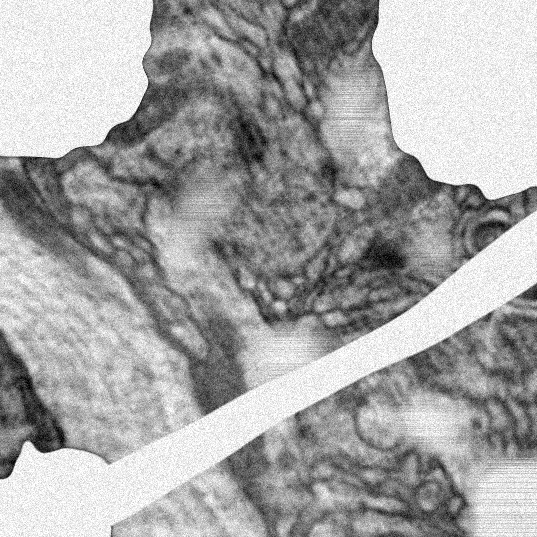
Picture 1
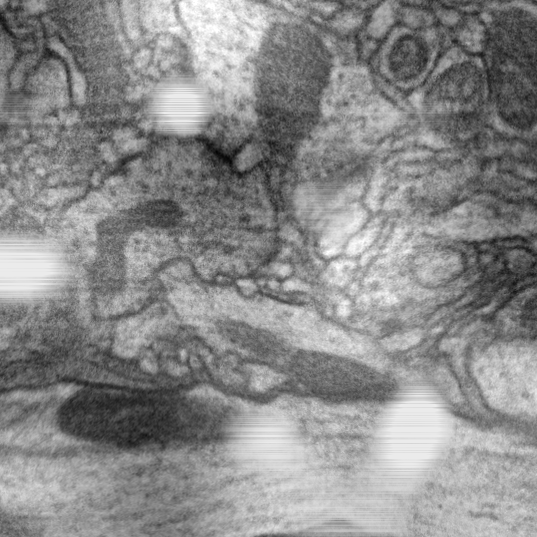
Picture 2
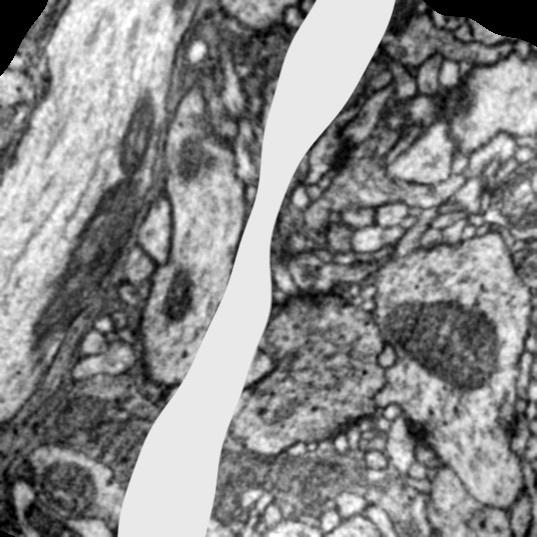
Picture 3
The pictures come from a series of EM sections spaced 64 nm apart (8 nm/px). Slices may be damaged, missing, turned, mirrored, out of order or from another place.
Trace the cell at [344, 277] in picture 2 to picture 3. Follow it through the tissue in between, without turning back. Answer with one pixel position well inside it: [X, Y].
[357, 217]

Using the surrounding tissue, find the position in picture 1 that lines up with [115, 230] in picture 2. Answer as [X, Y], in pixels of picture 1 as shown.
[205, 84]

